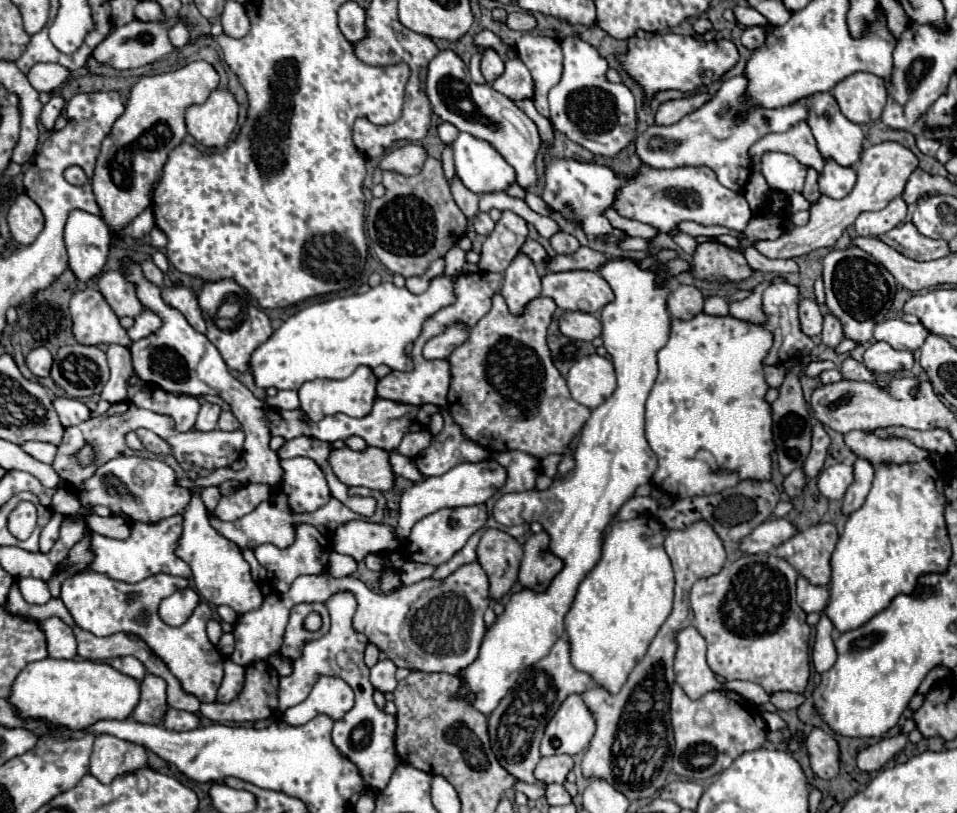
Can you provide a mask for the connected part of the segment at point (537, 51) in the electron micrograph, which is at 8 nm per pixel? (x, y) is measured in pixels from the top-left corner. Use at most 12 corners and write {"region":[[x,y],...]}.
{"region":[[524,33],[516,41],[548,117],[548,89],[562,77],[560,43]]}

